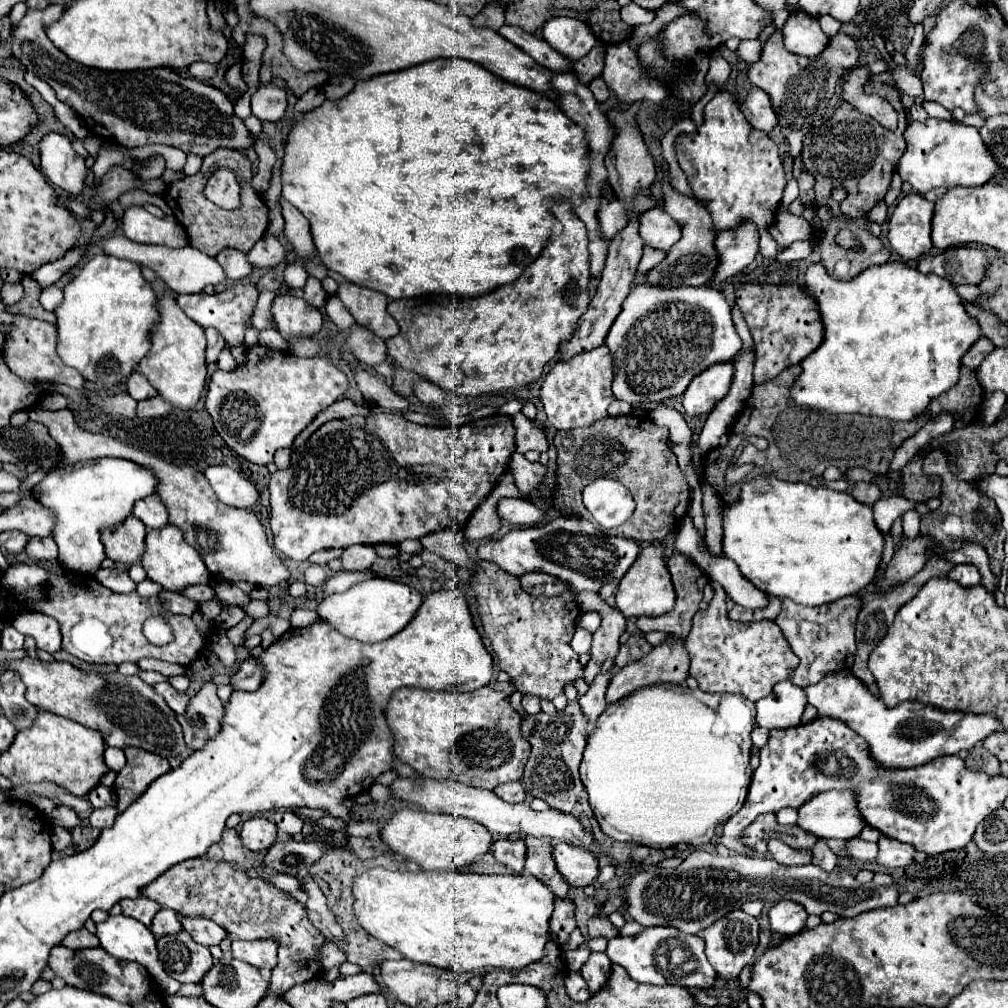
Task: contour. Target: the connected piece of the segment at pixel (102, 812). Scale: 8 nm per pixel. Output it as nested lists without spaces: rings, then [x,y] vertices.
[[[107,806],[107,808],[93,810],[93,814],[89,816],[89,822],[91,822],[93,828],[103,830],[103,828],[111,828],[111,826],[113,826],[115,816],[117,816],[117,810],[115,810],[113,806]]]

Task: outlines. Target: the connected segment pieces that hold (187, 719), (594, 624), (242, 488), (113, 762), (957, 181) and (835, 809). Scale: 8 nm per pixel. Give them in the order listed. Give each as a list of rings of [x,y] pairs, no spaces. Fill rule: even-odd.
[[[213,682],[203,684],[195,698],[191,698],[187,710],[177,716],[183,728],[185,744],[189,750],[201,750],[215,732],[221,730],[223,702],[217,698],[217,688]]]
[[[583,612],[581,618],[579,618],[579,626],[585,628],[587,632],[591,632],[591,634],[599,628],[599,624],[601,624],[601,618],[599,618],[597,612]]]
[[[209,466],[205,470],[205,478],[209,480],[215,496],[227,506],[251,508],[259,498],[257,488],[233,468]]]
[[[108,746],[104,752],[104,761],[110,770],[118,773],[126,764],[123,749]]]
[[[927,118],[923,122],[909,122],[903,136],[907,138],[907,150],[903,152],[895,170],[901,180],[909,182],[919,194],[939,186],[981,186],[999,170],[999,164],[983,144],[979,130],[973,126],[965,126],[955,120]]]
[[[829,790],[817,794],[799,808],[797,826],[825,840],[853,838],[865,828],[855,798],[855,790]]]

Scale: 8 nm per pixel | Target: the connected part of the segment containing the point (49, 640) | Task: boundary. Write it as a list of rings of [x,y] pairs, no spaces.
[[[21,612],[11,620],[11,624],[21,634],[33,636],[37,642],[37,648],[49,654],[55,654],[57,650],[61,650],[61,630],[55,618],[41,612]]]

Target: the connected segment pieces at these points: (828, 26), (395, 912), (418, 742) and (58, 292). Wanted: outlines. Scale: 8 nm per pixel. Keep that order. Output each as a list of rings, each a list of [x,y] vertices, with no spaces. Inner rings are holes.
[[[823,15],[819,17],[818,20],[823,32],[825,32],[825,34],[827,34],[827,36],[829,36],[830,38],[836,35],[842,26],[841,22],[835,20],[829,15]]]
[[[371,868],[363,874],[359,874],[353,882],[353,912],[357,916],[359,926],[373,938],[381,940],[383,944],[399,950],[407,960],[411,962],[419,962],[419,964],[431,964],[437,968],[449,968],[453,972],[483,972],[487,968],[493,966],[501,966],[501,968],[523,968],[531,962],[537,962],[545,956],[543,948],[545,942],[549,938],[549,918],[553,912],[553,902],[555,896],[551,894],[551,890],[547,886],[543,886],[537,878],[533,878],[531,874],[517,874],[517,876],[489,876],[489,874],[469,874],[469,872],[401,872],[401,870],[387,870],[387,868]]]
[[[481,686],[473,692],[435,692],[423,688],[399,688],[393,692],[387,706],[387,722],[395,736],[395,756],[409,764],[417,774],[437,780],[459,780],[475,788],[493,790],[497,784],[513,782],[523,776],[523,768],[529,760],[529,742],[521,736],[521,714],[509,704],[505,692],[497,692],[491,686]]]
[[[49,286],[41,292],[39,300],[45,310],[55,310],[63,302],[63,290],[59,286]]]

